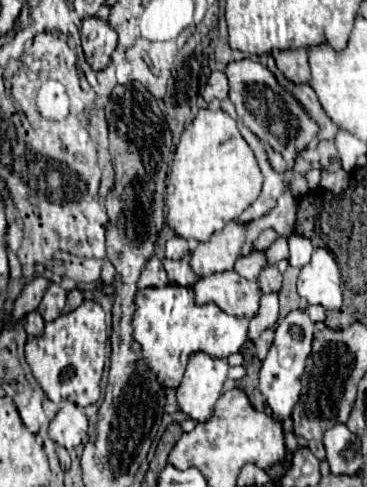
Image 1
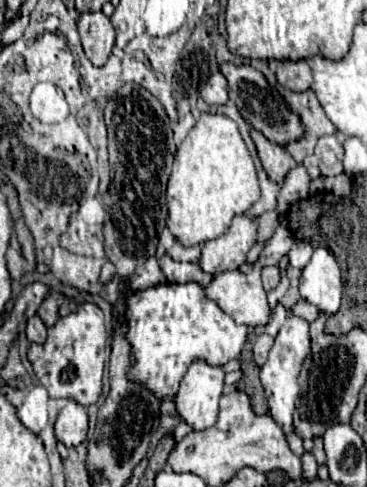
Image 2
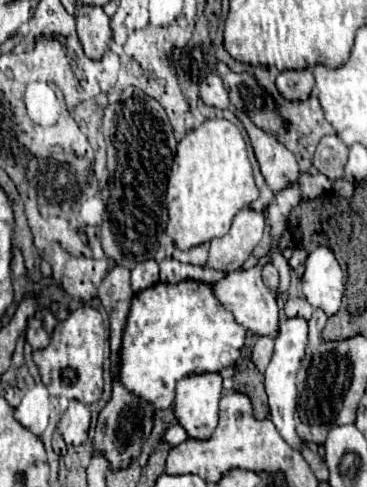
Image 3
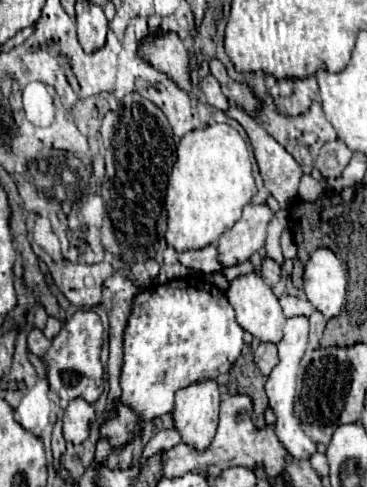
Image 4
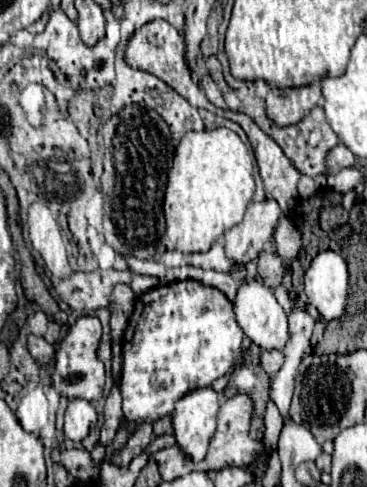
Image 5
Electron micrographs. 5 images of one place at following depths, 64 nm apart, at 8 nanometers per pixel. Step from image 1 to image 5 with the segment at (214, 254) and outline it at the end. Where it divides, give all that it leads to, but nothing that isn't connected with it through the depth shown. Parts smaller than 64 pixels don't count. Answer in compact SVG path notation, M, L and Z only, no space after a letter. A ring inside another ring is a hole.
M264 200L260 204L250 202L244 220L224 234L226 254L236 262L250 262L258 258L260 250L274 234L280 216L282 212L276 200Z

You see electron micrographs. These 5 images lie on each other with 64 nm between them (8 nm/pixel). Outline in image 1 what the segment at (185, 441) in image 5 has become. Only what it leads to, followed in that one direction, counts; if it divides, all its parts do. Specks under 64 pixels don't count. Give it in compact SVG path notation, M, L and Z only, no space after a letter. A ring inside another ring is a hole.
M192 354L182 384L178 386L178 406L194 422L208 422L214 404L222 394L222 384L228 376L228 362L214 360L208 354Z

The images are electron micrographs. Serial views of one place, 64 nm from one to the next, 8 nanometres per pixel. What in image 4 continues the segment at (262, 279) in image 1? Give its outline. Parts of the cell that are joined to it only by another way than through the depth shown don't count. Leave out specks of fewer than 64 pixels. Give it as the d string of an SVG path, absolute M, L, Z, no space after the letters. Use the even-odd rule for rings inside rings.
M264 258L262 260L262 270L260 270L260 276L264 278L264 282L274 288L280 280L280 266L272 260L272 258Z

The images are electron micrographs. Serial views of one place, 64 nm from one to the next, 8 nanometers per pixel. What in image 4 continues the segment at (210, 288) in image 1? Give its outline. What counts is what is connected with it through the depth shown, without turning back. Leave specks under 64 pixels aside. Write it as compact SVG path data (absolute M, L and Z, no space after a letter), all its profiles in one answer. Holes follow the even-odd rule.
M246 274L246 276L240 276L236 280L230 282L230 288L226 290L226 298L228 302L232 304L232 308L236 310L236 320L238 324L250 332L258 342L272 342L272 344L278 344L284 336L282 328L284 328L284 314L282 314L282 308L278 304L278 298L274 296L272 288L264 284L264 280L260 278L260 274Z

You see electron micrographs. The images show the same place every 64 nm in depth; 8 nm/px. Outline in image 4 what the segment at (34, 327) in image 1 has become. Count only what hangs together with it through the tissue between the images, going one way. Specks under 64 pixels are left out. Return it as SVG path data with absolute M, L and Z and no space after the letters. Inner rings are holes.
M36 328L30 330L30 334L28 334L28 350L30 350L34 356L44 358L44 354L48 352L50 346L52 346L52 342L50 342L48 338L44 338L44 334L42 334L40 330L36 330Z

